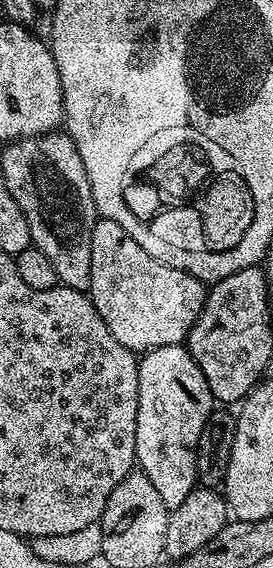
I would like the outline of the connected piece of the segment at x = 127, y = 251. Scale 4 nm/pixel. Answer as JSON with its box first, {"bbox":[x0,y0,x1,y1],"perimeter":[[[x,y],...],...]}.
{"bbox":[88,220,207,354],"perimeter":[[[95,220],[88,295],[120,346],[145,354],[160,346],[182,344],[202,312],[207,291],[207,285],[192,274],[152,258],[124,226],[116,226],[111,220]]]}

